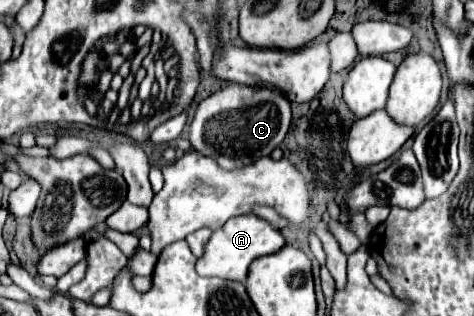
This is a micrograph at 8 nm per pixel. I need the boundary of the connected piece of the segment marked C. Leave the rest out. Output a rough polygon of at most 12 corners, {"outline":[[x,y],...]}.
{"outline":[[229,83],[199,103],[195,151],[237,169],[271,155],[291,103]]}

